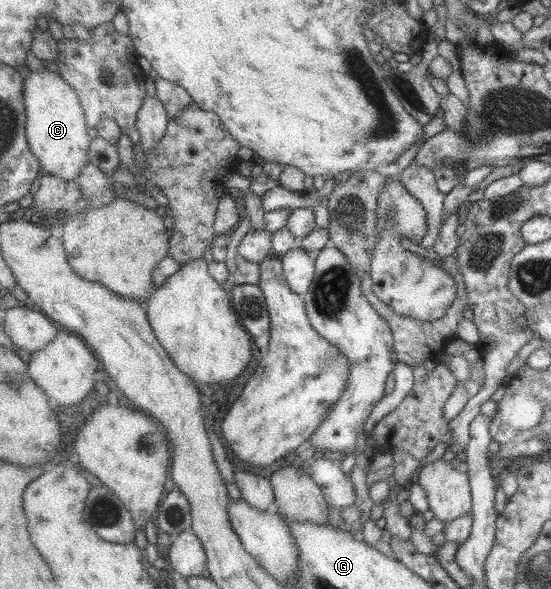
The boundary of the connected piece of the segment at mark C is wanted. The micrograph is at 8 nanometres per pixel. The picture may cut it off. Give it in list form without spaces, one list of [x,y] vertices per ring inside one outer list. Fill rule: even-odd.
[[[47,69],[30,72],[23,78],[24,110],[26,110],[26,140],[29,150],[38,159],[43,174],[76,179],[88,157],[91,138],[85,114],[76,91],[60,76]]]

